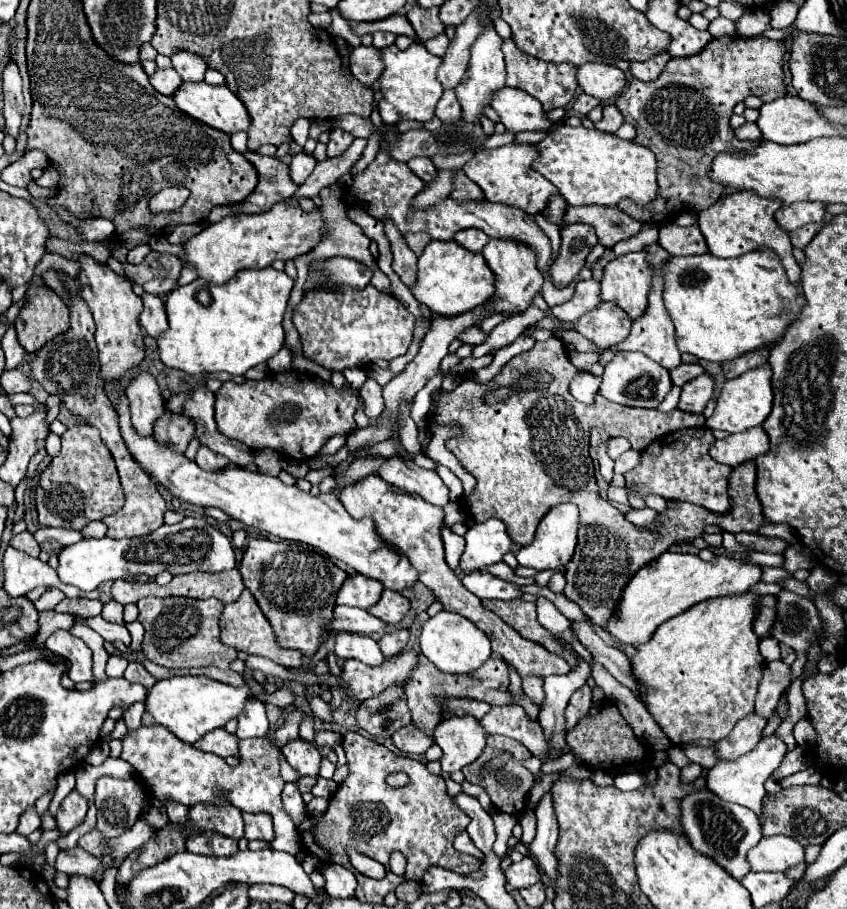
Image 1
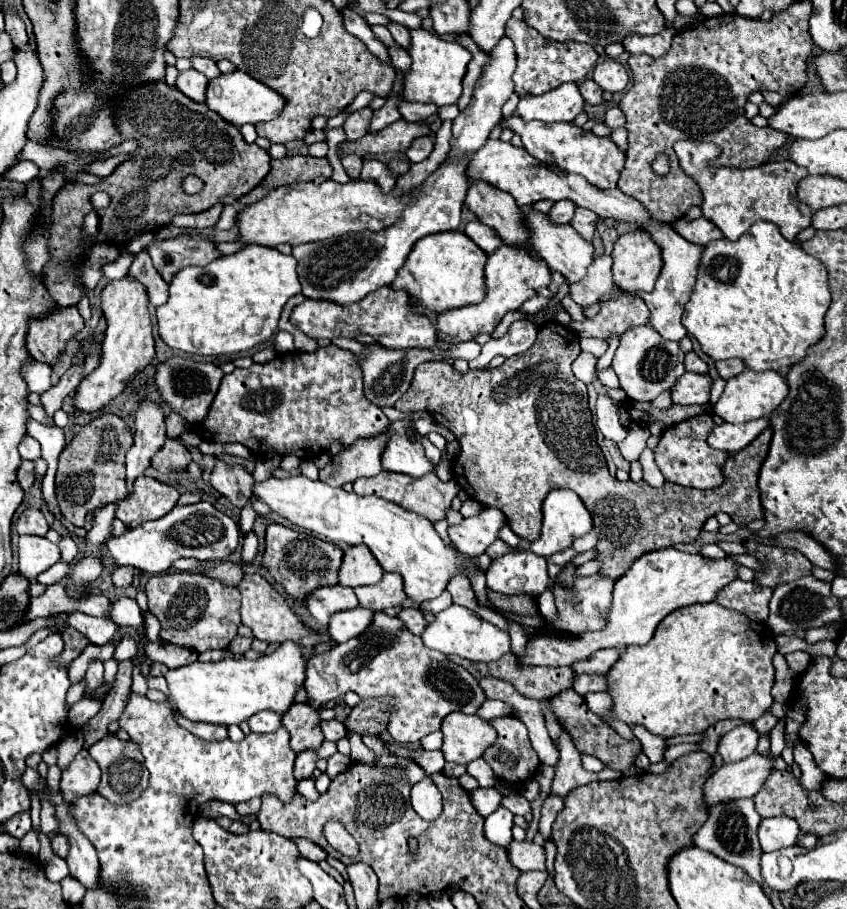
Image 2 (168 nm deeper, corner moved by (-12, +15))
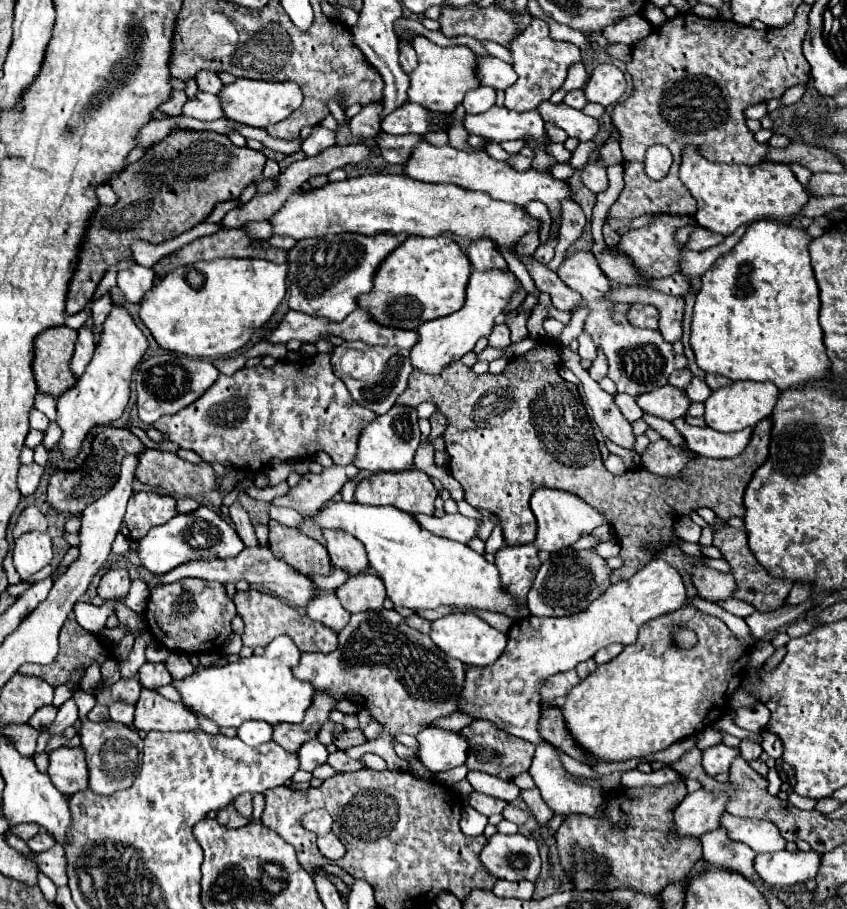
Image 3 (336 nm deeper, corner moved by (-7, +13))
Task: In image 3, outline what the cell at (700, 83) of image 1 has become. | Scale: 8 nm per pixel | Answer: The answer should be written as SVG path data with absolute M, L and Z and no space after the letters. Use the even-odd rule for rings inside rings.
M800 4L794 20L788 26L770 30L754 30L750 26L740 26L724 18L708 20L692 12L676 14L674 18L668 18L664 26L648 34L648 38L642 38L640 42L636 42L636 46L632 46L632 60L626 64L626 70L632 76L634 92L624 100L624 104L614 106L612 110L612 124L622 134L620 146L624 156L624 190L610 208L608 216L632 220L644 214L694 214L696 200L692 198L692 194L688 194L688 188L678 182L684 146L696 146L696 150L704 158L726 164L754 166L764 162L768 146L754 140L754 134L744 122L744 110L752 104L780 98L788 88L808 82L810 66L802 54L802 42L808 30L808 14L810 6ZM652 144L666 146L674 156L672 168L662 180L650 180L644 172L644 154Z

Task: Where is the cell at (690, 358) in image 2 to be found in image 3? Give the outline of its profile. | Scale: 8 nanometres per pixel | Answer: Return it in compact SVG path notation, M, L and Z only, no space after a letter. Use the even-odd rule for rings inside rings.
M686 368L686 370L674 370L674 372L670 374L670 378L668 378L668 384L674 386L674 388L684 390L684 386L688 386L690 380L692 380L692 374L690 374L688 368Z

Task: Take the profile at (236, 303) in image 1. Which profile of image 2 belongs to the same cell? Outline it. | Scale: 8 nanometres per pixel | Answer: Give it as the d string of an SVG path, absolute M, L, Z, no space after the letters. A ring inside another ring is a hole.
M249 244L231 256L219 256L203 268L189 266L177 272L169 284L167 304L157 308L159 334L167 346L187 354L239 354L273 336L285 302L299 292L301 282L293 256ZM201 276L211 276L211 284L203 284Z

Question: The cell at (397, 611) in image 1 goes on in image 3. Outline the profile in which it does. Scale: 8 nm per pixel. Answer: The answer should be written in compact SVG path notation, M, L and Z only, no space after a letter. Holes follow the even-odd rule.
M358 574L358 576L350 576L348 582L340 586L336 590L336 596L350 614L356 614L364 610L382 610L386 590L384 590L384 582L378 576Z

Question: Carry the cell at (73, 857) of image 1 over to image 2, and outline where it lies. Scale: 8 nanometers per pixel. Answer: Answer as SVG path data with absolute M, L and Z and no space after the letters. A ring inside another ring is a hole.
M57 834L57 836L51 840L51 844L53 844L53 852L55 852L57 856L61 856L61 858L67 856L67 852L69 852L69 840L67 840L67 836Z

